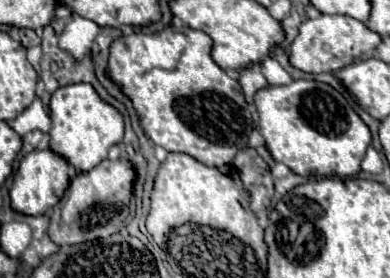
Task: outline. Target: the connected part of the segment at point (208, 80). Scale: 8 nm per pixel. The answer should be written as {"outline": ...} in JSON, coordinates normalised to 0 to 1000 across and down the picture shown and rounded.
{"outline":[[[431,90],[431,97],[421,97],[415,112],[385,119],[385,126],[374,126],[374,119],[313,126],[313,133],[303,133],[303,140],[292,140],[287,162],[282,162],[282,205],[277,205],[277,248],[272,248],[272,263],[277,263],[277,277],[308,313],[308,327],[338,363],[344,399],[354,406],[359,450],[364,450],[364,464],[369,464],[369,478],[374,478],[379,500],[390,500],[400,522],[421,529],[426,543],[477,550],[477,558],[487,558],[487,565],[497,565],[497,572],[508,572],[513,586],[538,594],[538,601],[574,601],[574,594],[585,594],[585,586],[600,572],[605,543],[631,522],[636,486],[641,486],[641,471],[646,471],[646,421],[641,421],[641,406],[636,406],[636,392],[631,392],[631,356],[626,356],[626,342],[621,342],[621,313],[610,313],[610,291],[595,284],[595,277],[585,277],[585,270],[544,219],[538,176],[544,176],[544,140],[538,140],[528,119],[503,112],[503,104],[487,104],[487,119],[477,119],[477,112],[467,112],[467,104],[456,112],[446,90]]]}

